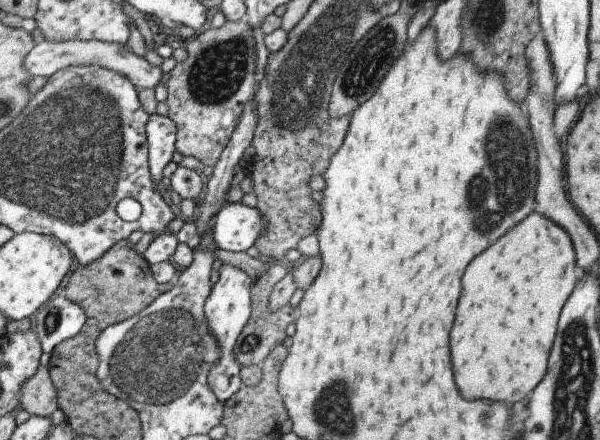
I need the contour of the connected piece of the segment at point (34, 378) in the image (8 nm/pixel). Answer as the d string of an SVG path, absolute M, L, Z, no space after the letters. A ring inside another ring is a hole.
M39 365L32 374L21 384L17 409L23 409L30 416L51 416L58 408L59 391L53 386L47 367Z

